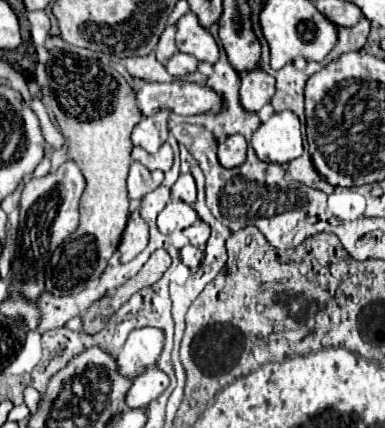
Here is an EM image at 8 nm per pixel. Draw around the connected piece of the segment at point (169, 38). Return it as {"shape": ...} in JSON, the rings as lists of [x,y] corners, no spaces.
{"shape":[[[175,25],[167,27],[167,29],[163,31],[159,43],[157,43],[155,55],[157,55],[157,61],[163,63],[163,65],[177,53],[177,47],[175,47],[175,43],[173,43],[173,35],[175,35]]]}

